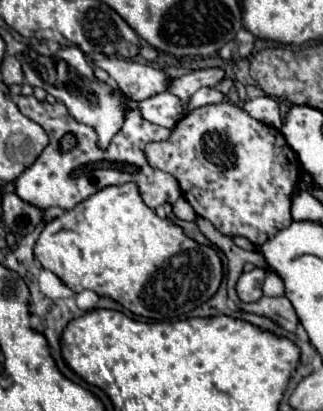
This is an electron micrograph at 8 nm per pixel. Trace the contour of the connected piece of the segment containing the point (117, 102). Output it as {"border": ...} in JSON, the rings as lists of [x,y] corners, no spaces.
{"border":[[[37,42],[35,46],[29,46],[21,54],[21,66],[23,66],[25,82],[47,90],[47,94],[55,96],[59,102],[63,102],[67,106],[69,114],[75,120],[93,126],[99,134],[97,146],[101,150],[105,150],[109,146],[111,138],[117,134],[117,130],[123,124],[125,102],[111,84],[99,82],[93,76],[93,68],[89,66],[89,62],[85,60],[85,54],[79,48],[61,48],[57,52],[51,52],[45,42]]]}

